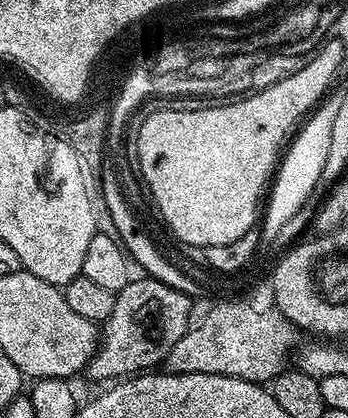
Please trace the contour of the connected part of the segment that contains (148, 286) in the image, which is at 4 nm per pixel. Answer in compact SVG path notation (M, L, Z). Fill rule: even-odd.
M156 278L130 279L129 285L117 293L111 318L104 321L97 352L91 358L87 376L93 380L113 382L118 378L129 378L134 374L156 369L169 355L179 338L189 331L193 322L191 304L192 297Z

